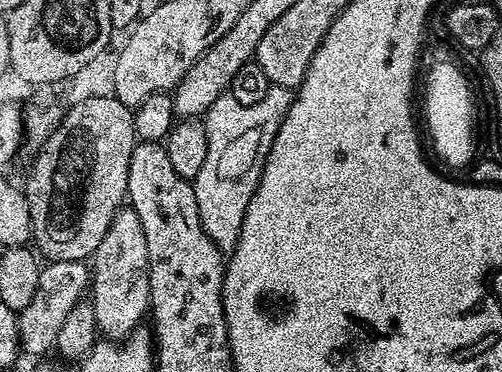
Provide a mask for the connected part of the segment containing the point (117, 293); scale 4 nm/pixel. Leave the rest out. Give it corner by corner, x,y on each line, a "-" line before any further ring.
129,207
119,209
108,231
104,231
104,239
100,239
100,247
96,247
92,258
92,288
89,290
88,297
95,309
98,332
103,338
116,342
124,341
143,324
142,316
144,318
147,316
150,307
148,242
144,239
144,226
140,224
134,209

